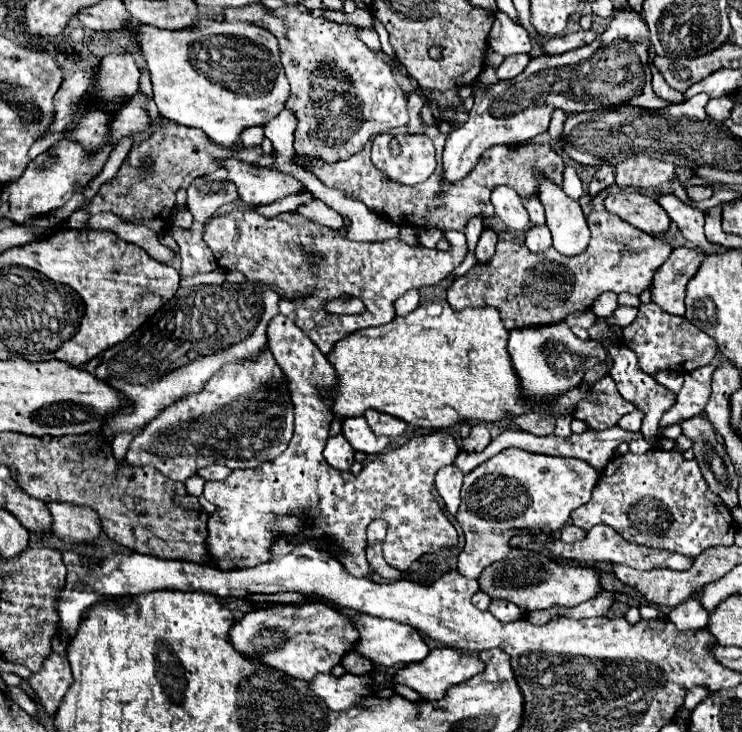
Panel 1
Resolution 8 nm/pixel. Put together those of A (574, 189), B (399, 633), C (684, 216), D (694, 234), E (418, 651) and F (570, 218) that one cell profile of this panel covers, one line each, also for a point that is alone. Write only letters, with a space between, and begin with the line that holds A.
A
B E
C D
F

